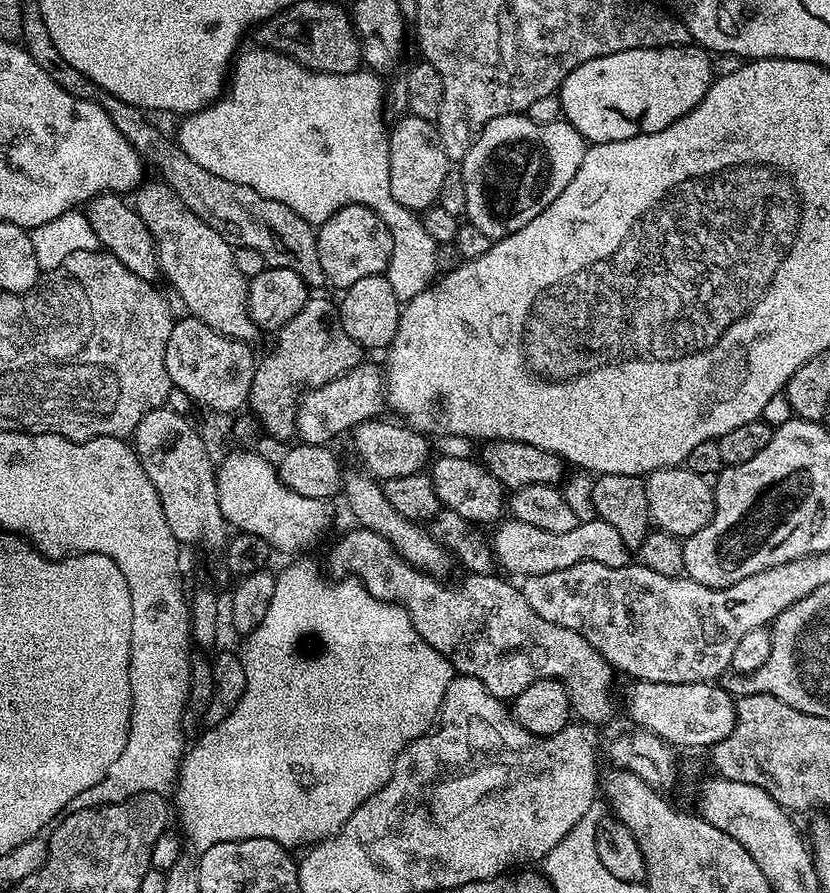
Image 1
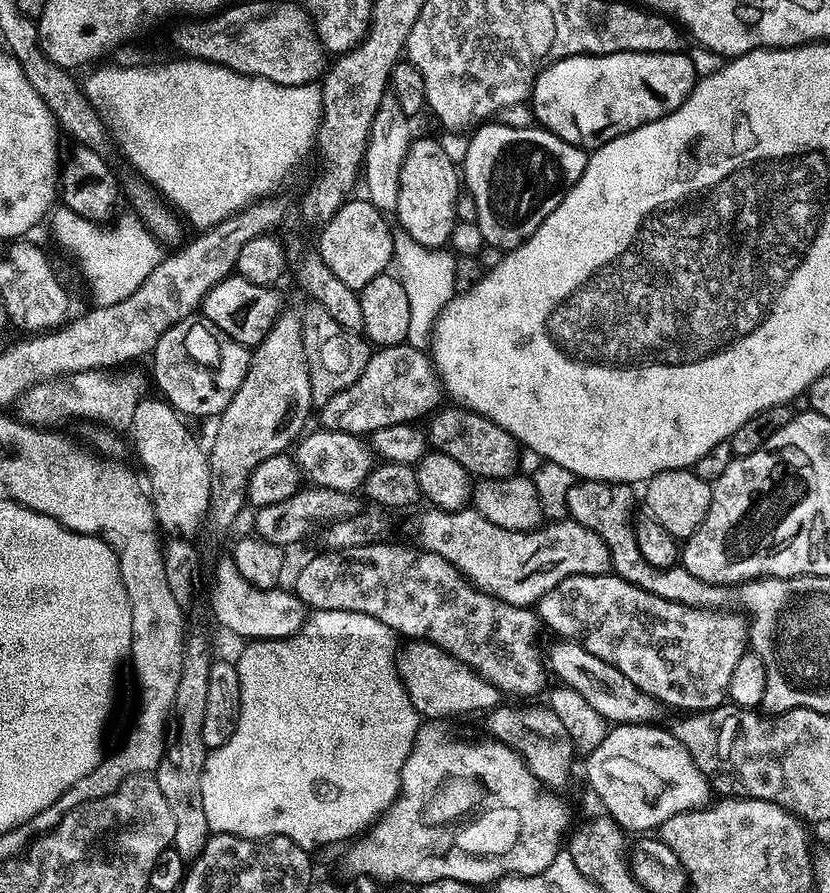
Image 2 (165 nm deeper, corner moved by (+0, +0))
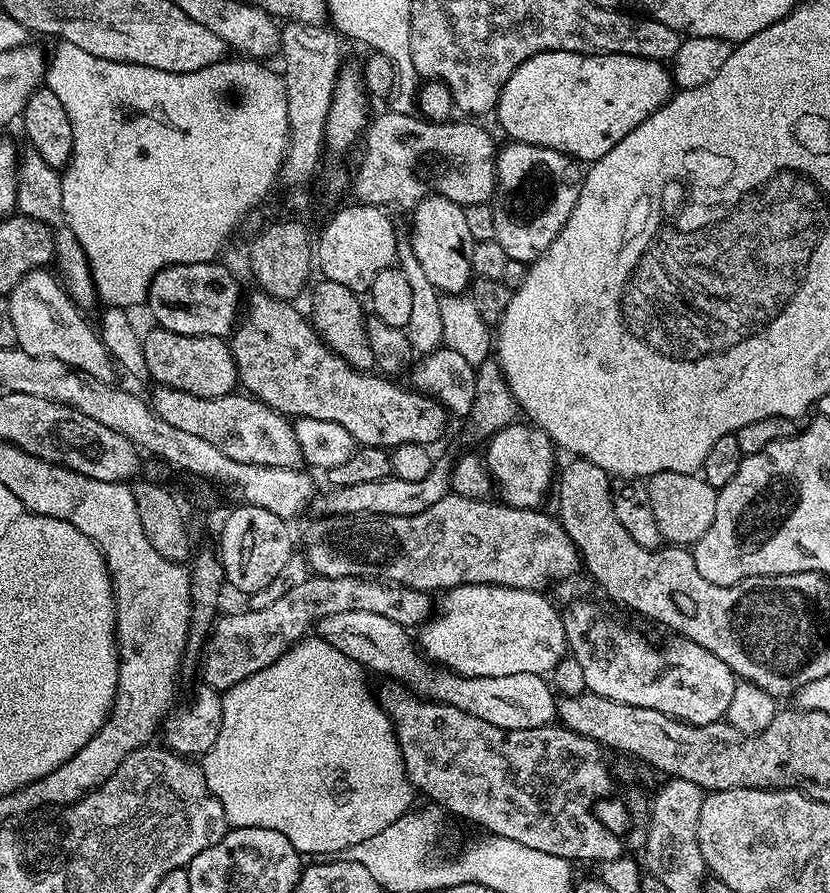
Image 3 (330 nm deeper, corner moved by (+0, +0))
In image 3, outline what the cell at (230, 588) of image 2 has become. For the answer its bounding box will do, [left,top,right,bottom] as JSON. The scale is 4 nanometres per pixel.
[318,610,557,729]

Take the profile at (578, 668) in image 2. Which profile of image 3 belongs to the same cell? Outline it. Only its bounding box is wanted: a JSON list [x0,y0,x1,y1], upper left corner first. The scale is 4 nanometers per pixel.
[418,584,570,678]

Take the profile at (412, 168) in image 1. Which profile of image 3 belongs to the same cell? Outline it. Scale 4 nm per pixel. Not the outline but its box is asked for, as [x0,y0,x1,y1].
[412,194,474,294]

